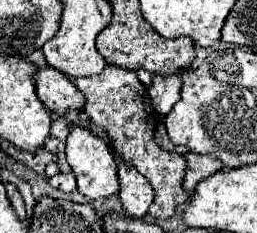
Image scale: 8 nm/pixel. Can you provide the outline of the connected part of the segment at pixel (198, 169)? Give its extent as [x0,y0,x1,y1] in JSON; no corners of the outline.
[183,152,223,194]

